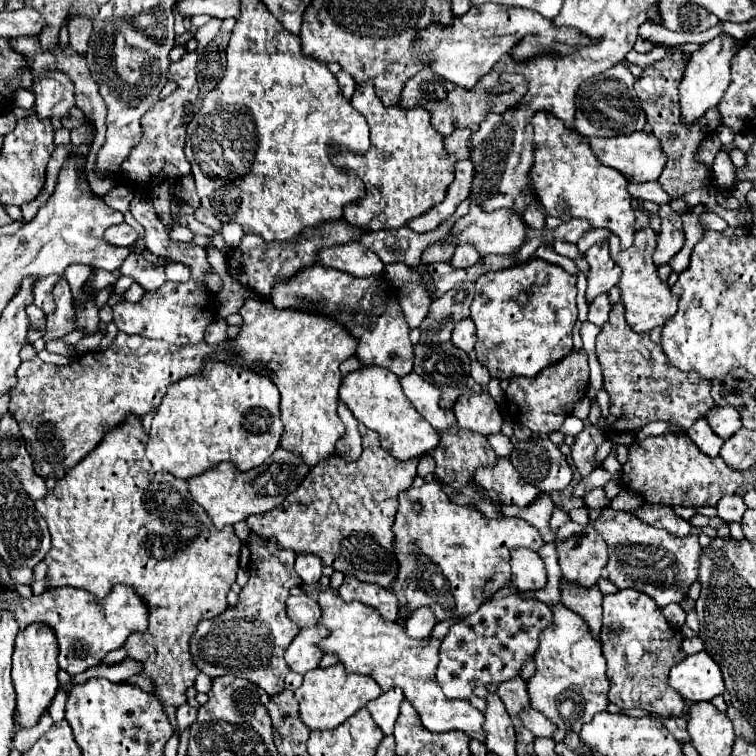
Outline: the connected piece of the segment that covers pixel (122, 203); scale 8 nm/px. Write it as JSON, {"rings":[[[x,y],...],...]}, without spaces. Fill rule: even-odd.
{"rings":[[[118,185],[107,193],[103,200],[108,206],[120,211],[124,215],[125,222],[136,229],[138,240],[144,240],[144,228],[132,217],[130,212],[130,201],[132,201],[133,197],[132,189],[125,185]]]}

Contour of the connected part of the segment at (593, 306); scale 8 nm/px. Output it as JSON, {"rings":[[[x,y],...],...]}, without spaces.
{"rings":[[[602,293],[598,295],[592,303],[590,303],[590,313],[588,313],[588,321],[592,321],[594,325],[602,327],[608,319],[608,313],[610,313],[612,305],[610,305],[610,299],[608,299],[608,293]]]}

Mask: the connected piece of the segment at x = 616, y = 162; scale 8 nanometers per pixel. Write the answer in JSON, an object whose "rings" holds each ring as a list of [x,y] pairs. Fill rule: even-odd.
{"rings":[[[646,131],[618,135],[614,139],[590,139],[590,147],[602,165],[618,169],[626,179],[630,179],[634,183],[656,181],[666,165],[666,153],[662,151],[660,141],[652,133],[646,133]]]}

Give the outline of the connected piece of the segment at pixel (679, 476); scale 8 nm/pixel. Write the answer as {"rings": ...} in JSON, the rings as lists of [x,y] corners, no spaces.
{"rings":[[[664,433],[646,437],[630,445],[628,463],[622,467],[622,483],[650,503],[676,507],[716,507],[722,495],[732,495],[744,483],[740,471],[726,465],[720,457],[708,457],[698,451],[686,433]]]}

